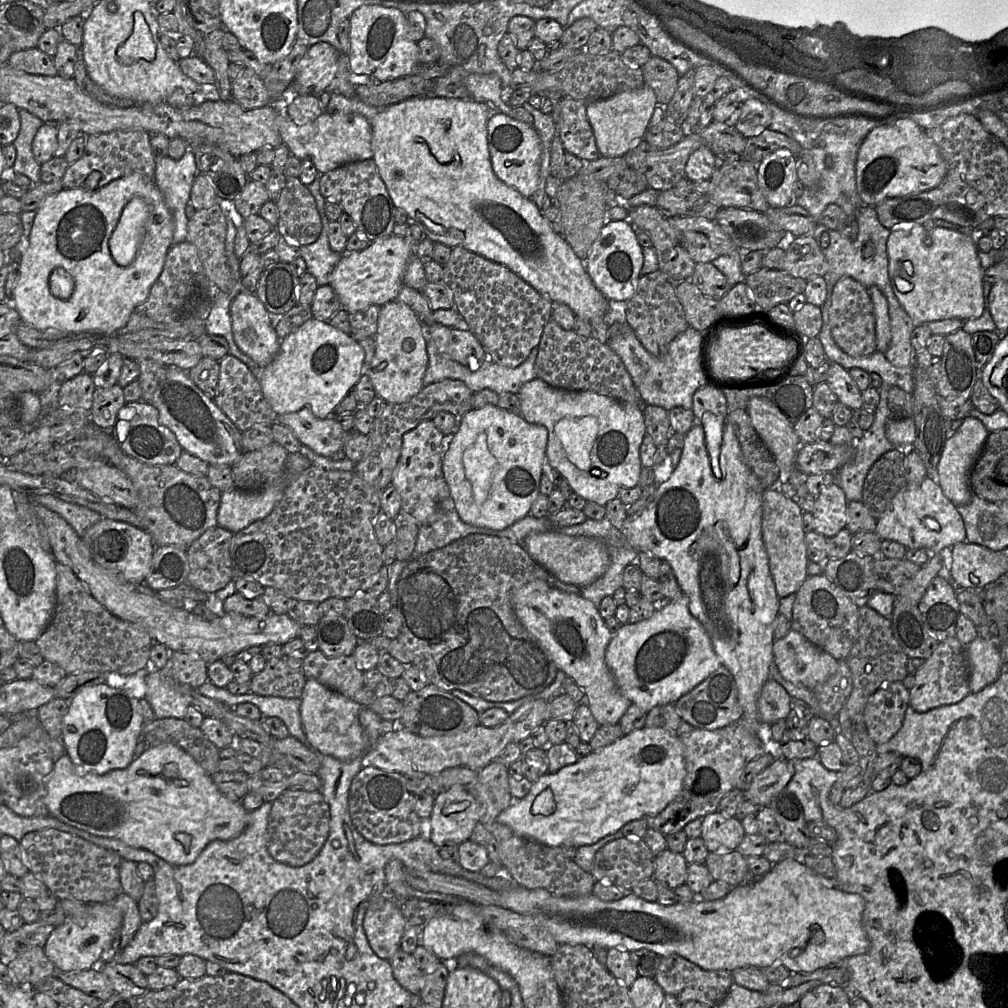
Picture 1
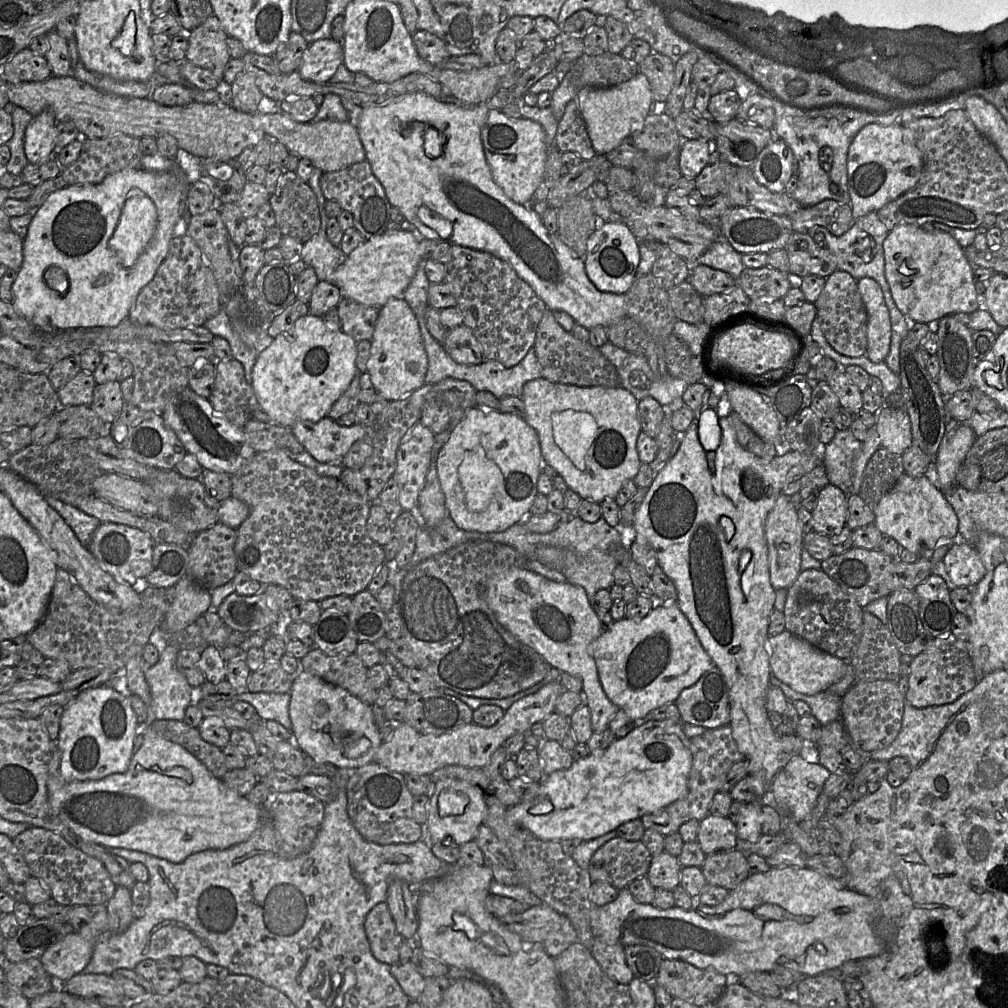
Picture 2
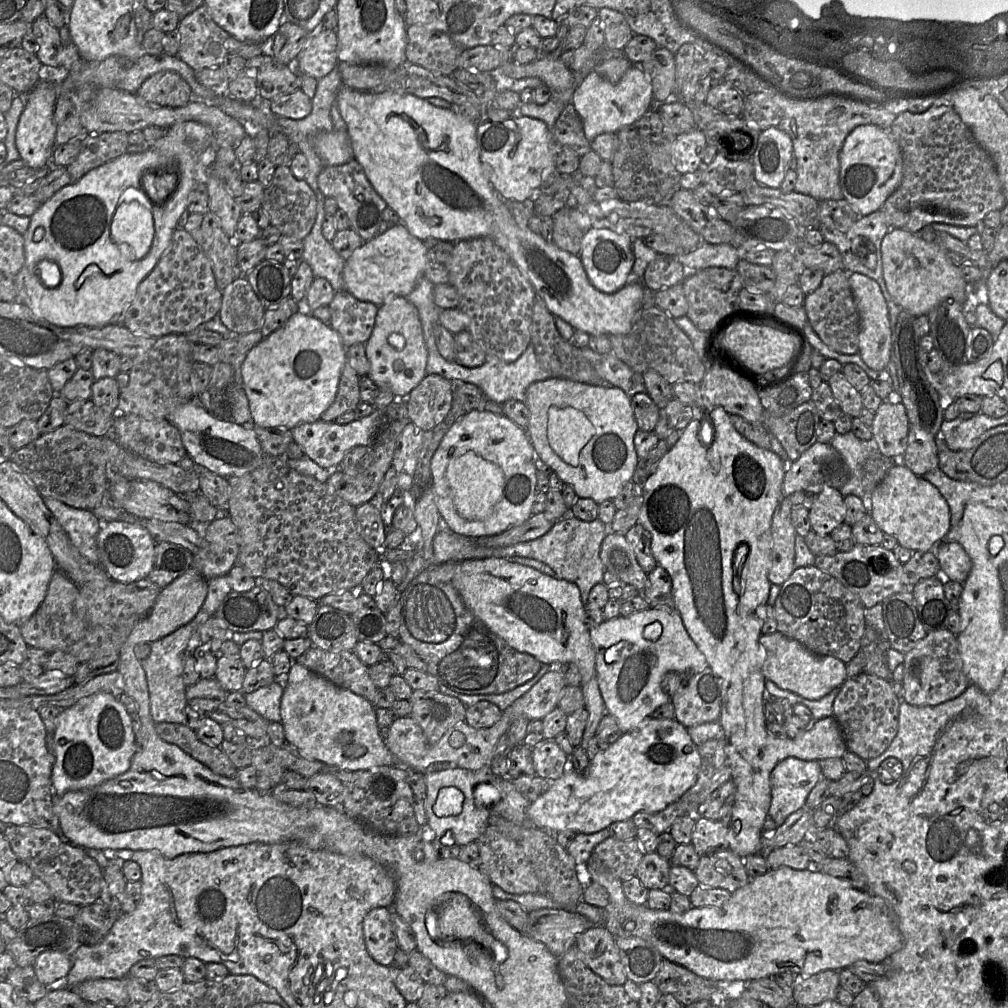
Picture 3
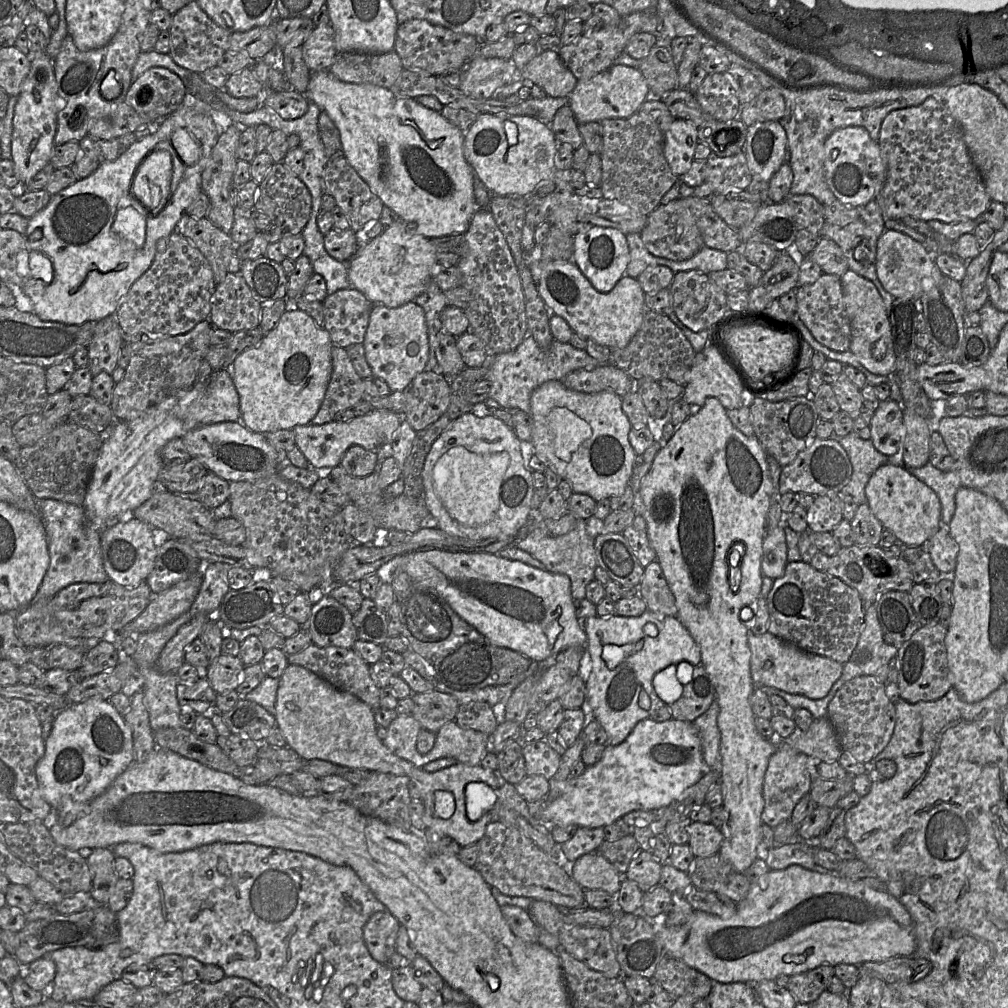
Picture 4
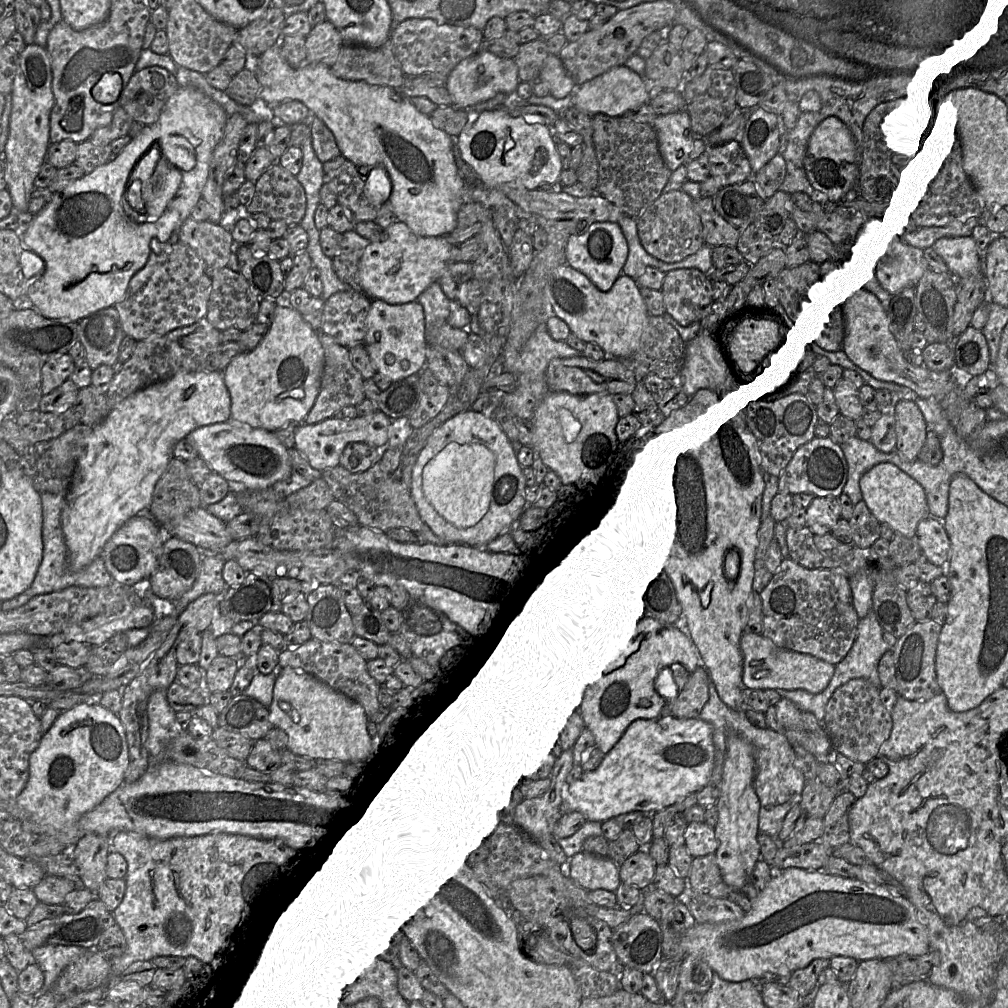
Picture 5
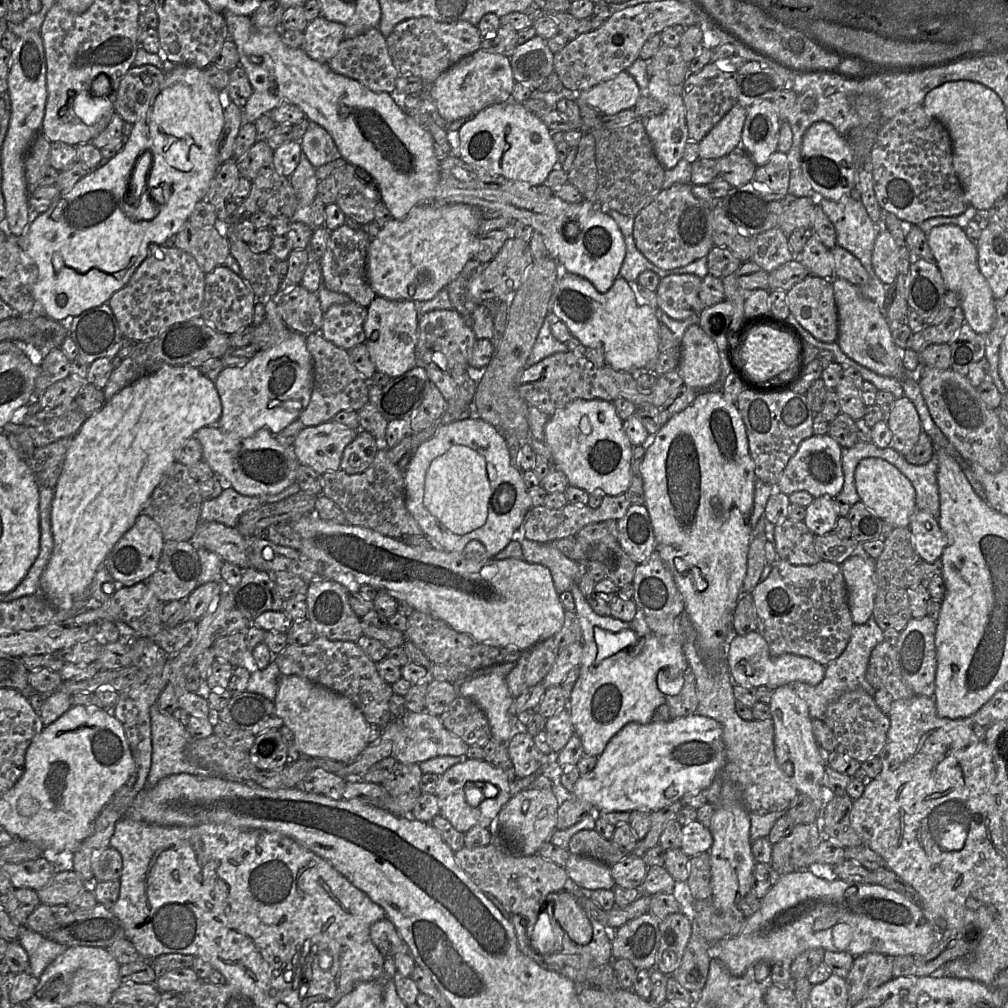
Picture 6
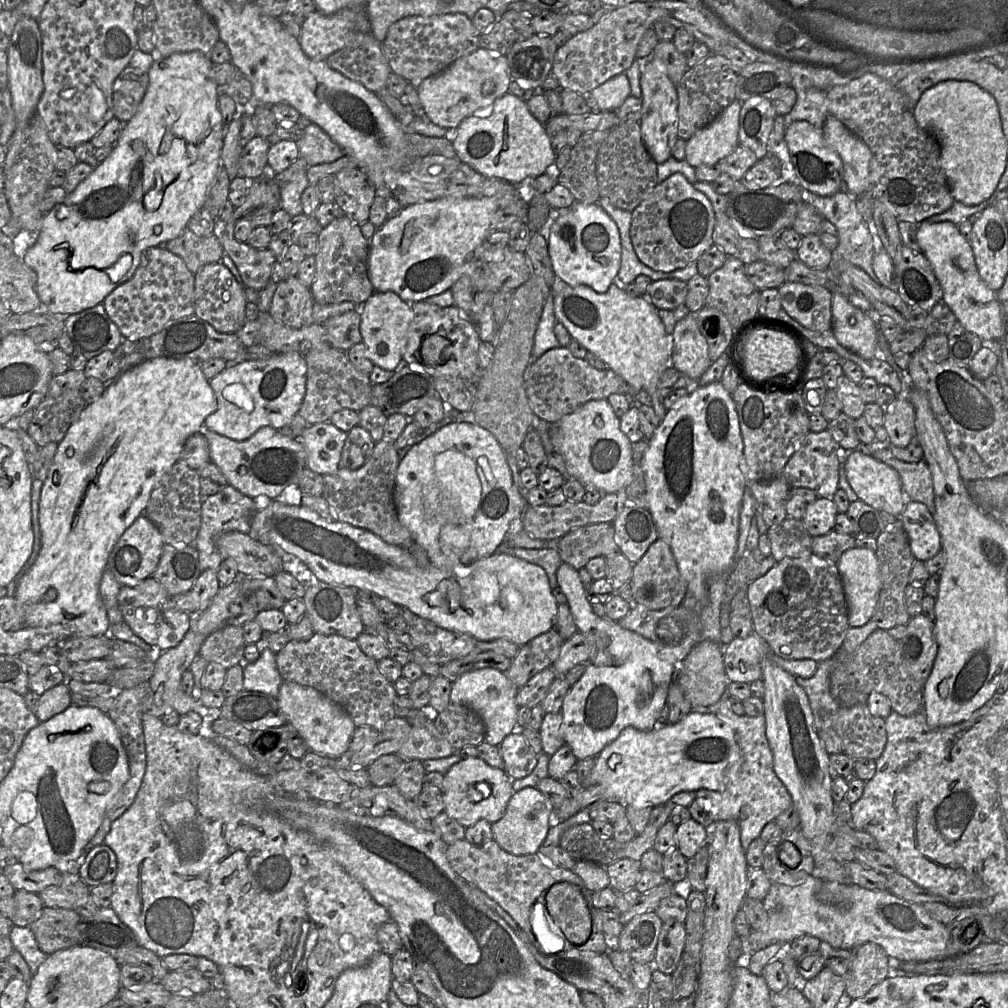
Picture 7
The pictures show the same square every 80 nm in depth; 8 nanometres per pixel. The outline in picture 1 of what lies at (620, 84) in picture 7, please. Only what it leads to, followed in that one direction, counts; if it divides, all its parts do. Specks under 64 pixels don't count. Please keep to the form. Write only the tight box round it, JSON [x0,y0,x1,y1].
[586,85,657,157]

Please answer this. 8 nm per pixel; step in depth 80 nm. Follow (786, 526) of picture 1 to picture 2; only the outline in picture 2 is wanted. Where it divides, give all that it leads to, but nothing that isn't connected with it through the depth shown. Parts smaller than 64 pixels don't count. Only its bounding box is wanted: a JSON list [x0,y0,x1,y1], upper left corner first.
[765,493,804,590]

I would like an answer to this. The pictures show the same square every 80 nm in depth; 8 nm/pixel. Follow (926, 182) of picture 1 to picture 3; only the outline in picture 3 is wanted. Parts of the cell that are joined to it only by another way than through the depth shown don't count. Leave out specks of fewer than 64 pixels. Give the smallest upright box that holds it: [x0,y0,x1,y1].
[840,124,903,215]

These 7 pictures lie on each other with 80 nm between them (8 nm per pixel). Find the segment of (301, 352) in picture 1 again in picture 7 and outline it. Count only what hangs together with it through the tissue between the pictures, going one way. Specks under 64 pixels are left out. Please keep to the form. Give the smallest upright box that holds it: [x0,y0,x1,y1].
[203,351,306,441]

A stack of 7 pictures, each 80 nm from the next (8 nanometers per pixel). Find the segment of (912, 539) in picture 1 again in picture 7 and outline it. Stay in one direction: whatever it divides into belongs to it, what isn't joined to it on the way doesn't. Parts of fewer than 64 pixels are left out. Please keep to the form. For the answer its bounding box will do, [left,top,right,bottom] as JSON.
[843,448,908,517]

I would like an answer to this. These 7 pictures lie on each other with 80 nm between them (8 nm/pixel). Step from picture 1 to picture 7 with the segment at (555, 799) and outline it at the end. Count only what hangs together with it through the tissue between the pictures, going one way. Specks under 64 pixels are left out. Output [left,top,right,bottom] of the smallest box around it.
[589,711,742,807]

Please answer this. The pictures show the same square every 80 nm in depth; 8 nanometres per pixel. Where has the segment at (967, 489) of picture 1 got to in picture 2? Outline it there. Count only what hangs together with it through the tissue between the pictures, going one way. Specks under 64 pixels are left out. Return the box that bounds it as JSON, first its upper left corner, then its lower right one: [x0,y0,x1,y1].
[935,423,975,493]

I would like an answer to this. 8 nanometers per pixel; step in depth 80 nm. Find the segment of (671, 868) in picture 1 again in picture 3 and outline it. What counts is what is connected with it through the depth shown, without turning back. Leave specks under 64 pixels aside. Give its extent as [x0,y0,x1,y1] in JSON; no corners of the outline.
[636,851,669,890]

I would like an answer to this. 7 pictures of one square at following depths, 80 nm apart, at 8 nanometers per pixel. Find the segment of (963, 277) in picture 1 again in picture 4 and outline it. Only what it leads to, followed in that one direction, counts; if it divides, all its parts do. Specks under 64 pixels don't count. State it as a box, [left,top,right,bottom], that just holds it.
[876,229,944,299]

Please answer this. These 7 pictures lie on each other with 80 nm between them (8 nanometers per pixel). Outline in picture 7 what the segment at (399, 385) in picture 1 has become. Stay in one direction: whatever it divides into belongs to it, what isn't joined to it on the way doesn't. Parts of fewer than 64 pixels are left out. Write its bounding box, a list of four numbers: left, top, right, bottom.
[360,291,413,372]

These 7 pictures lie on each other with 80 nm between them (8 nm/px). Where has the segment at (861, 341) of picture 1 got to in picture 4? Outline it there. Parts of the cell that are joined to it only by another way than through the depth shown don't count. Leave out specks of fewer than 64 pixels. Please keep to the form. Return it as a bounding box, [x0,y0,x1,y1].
[796,274,850,352]

